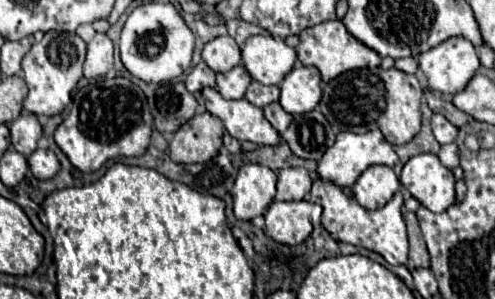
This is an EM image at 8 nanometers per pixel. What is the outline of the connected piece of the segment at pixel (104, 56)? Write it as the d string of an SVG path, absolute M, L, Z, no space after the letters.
M96 33L88 43L84 77L102 77L112 69L112 41L104 33Z

